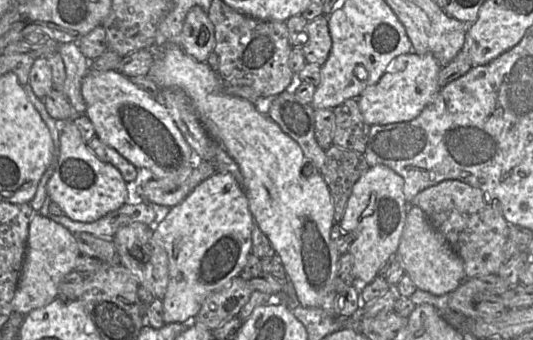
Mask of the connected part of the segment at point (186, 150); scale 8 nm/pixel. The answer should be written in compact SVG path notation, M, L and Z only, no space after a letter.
M91 69L82 80L81 93L86 104L85 115L92 122L96 137L118 151L137 169L146 168L156 178L186 179L190 175L197 162L196 154L174 122L169 110L134 84L129 77L118 70Z

